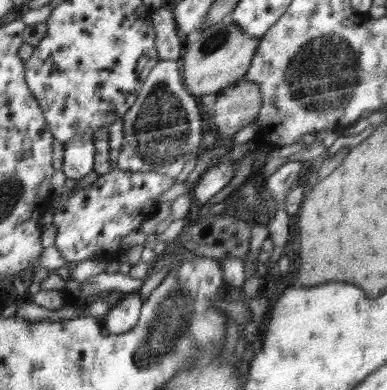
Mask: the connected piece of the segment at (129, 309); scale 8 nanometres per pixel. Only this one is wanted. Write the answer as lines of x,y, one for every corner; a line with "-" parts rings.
138,291
122,295
120,301
101,319
104,332
122,334
132,329
139,320
142,302

